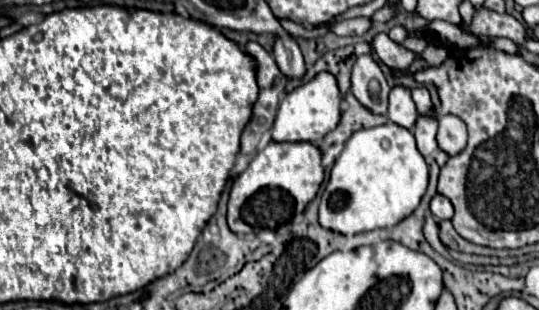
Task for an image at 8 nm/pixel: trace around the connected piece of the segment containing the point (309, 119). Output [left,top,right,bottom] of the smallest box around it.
[272,73,340,143]

